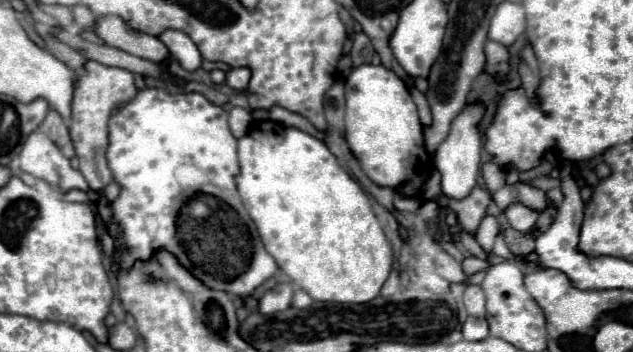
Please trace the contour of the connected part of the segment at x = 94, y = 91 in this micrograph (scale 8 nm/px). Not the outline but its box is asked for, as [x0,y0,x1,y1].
[70,60,136,190]

